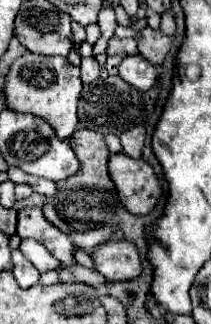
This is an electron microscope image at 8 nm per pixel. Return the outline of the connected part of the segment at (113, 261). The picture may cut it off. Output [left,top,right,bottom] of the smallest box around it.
[92,239,142,281]

